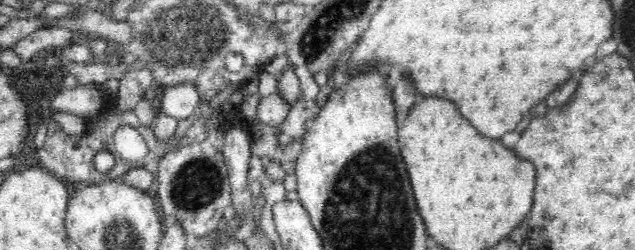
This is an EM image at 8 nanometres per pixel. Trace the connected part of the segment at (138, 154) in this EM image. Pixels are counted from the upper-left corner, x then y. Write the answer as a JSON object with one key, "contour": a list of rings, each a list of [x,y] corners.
{"contour":[[[130,125],[118,126],[113,133],[113,142],[118,154],[124,161],[140,163],[149,153],[148,142],[138,128]]]}

